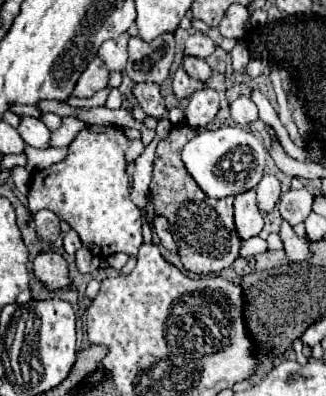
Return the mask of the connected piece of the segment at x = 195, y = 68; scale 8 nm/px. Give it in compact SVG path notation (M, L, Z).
M185 56L183 58L183 70L195 78L195 80L203 80L207 82L207 78L211 76L211 68L207 66L207 62L203 58L191 58L191 56Z

